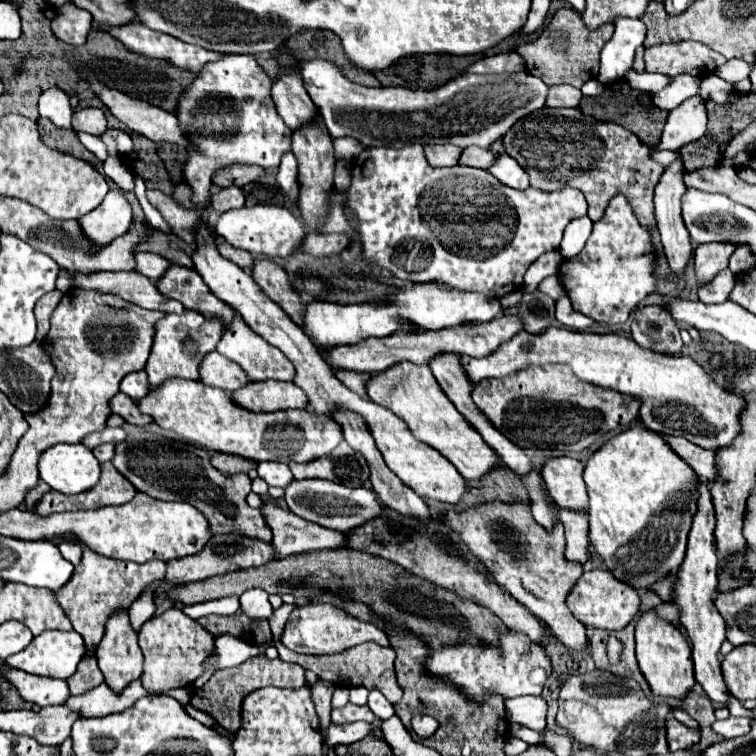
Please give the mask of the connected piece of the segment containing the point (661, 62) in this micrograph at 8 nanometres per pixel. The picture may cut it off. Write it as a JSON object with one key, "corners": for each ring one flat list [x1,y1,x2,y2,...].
{"corners":[[675,42,645,48,647,72,661,72,669,76,691,74,701,78,715,72,721,64,725,64,725,58,701,42]]}

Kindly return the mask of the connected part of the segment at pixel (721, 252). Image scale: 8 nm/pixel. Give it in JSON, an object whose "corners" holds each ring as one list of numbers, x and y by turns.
{"corners":[[709,242,709,244,699,244,695,248,693,260,699,286,709,284,721,270,727,268,733,250,735,246,729,246,727,242]]}

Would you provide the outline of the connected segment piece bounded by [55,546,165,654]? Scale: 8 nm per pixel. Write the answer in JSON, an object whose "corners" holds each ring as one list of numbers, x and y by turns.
{"corners":[[83,546,83,560,79,562,79,566,75,566,73,578,61,590,55,592,55,600,59,602,59,606,63,608,67,618,71,620,73,630,85,638,87,652,93,654,97,642,101,640,105,618,109,618,109,614,119,606,129,608,131,602,143,592,143,588,149,582,163,578,163,576,165,576,165,562,163,560,153,560,147,564,123,562,123,560,99,556,93,550]]}

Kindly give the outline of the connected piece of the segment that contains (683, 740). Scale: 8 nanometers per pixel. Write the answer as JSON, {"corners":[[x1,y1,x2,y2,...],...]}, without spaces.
{"corners":[[673,716,667,718,667,742,669,742,669,750,683,750,683,748,691,748,699,742,699,730,689,730,685,724,677,722]]}

